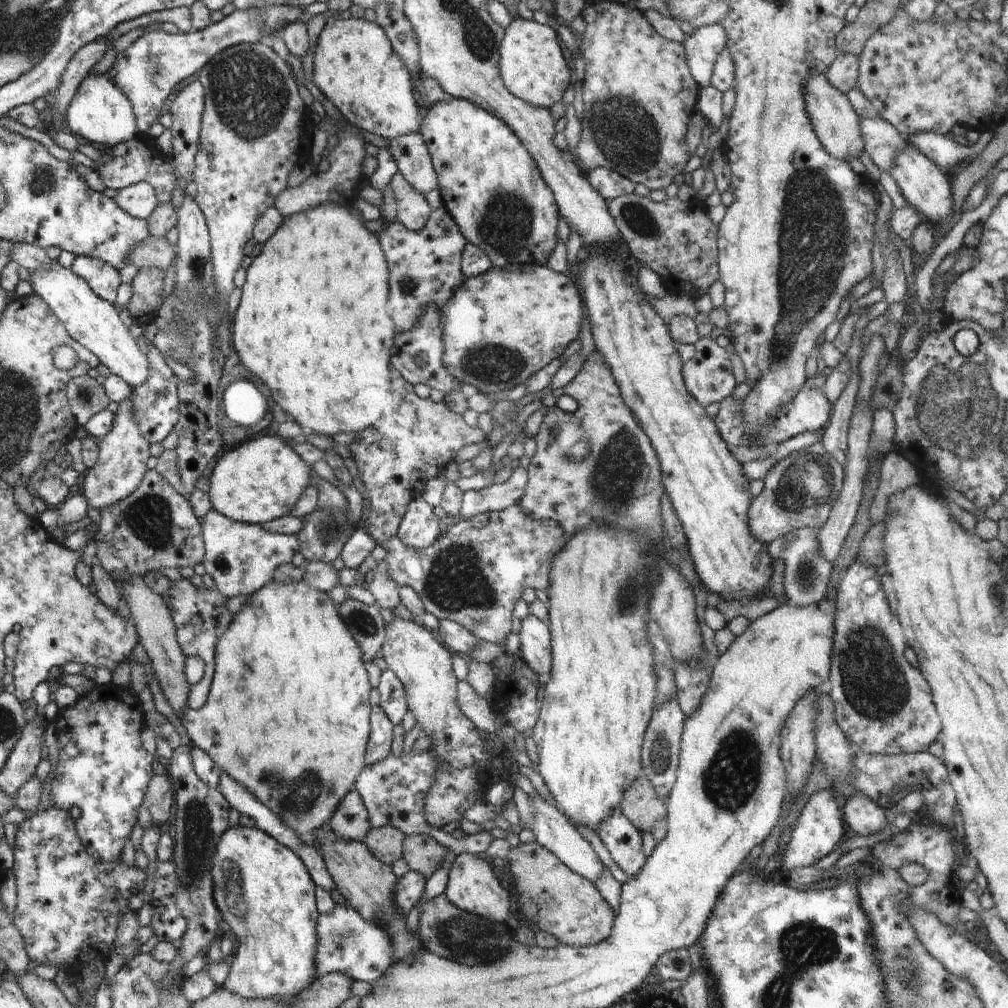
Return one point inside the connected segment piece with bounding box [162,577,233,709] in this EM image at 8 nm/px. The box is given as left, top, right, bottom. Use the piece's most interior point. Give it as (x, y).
(200, 615)

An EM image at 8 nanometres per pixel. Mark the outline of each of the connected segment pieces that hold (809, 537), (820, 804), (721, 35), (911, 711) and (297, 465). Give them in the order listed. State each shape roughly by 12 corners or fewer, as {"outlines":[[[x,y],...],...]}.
{"outlines":[[[820,527],[767,544],[785,564],[788,605],[826,596],[833,563],[821,557]],[[830,790],[813,793],[787,840],[787,870],[812,867],[846,834]],[[718,23],[684,35],[686,64],[700,88],[711,85],[725,49]],[[876,568],[836,598],[833,715],[867,753],[927,751],[928,681]],[[262,433],[225,452],[212,509],[251,525],[286,516],[312,466]]]}

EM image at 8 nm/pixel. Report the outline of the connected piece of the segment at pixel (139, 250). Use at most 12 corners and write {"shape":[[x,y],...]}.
{"shape":[[146,237],[127,254],[125,264],[161,268],[176,260],[176,246]]}

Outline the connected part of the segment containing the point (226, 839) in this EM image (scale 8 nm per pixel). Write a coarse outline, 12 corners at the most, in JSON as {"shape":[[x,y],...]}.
{"shape":[[262,829],[222,833],[213,899],[238,940],[222,986],[314,980],[316,884]]}

